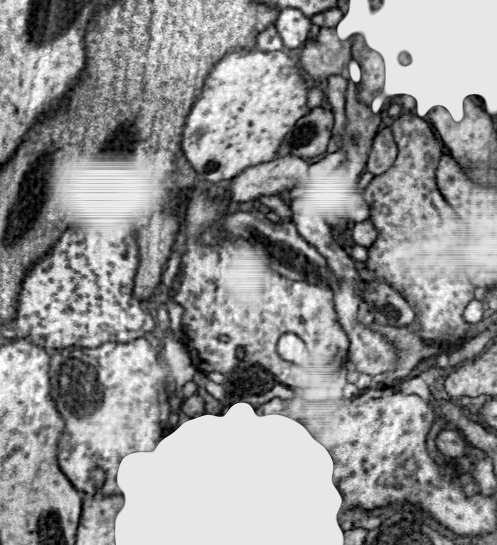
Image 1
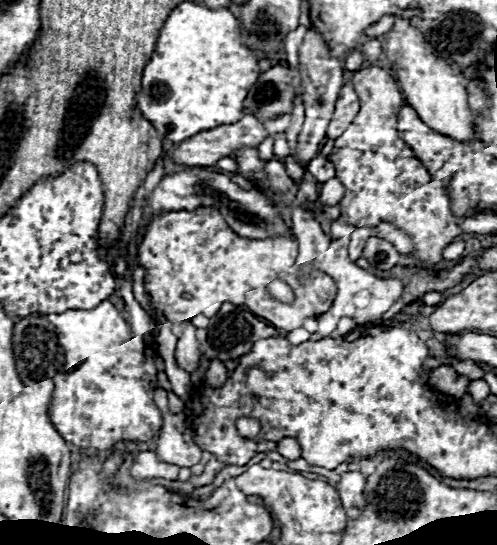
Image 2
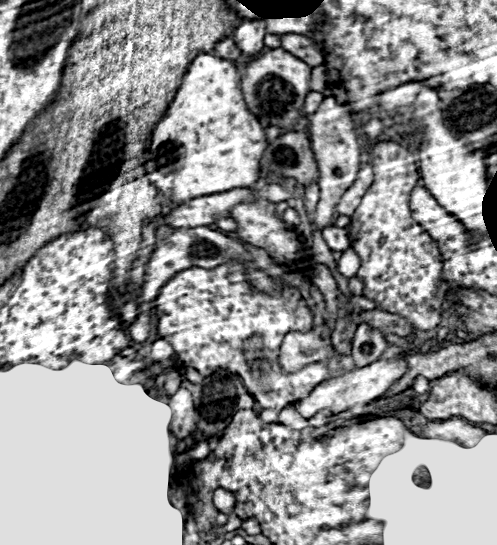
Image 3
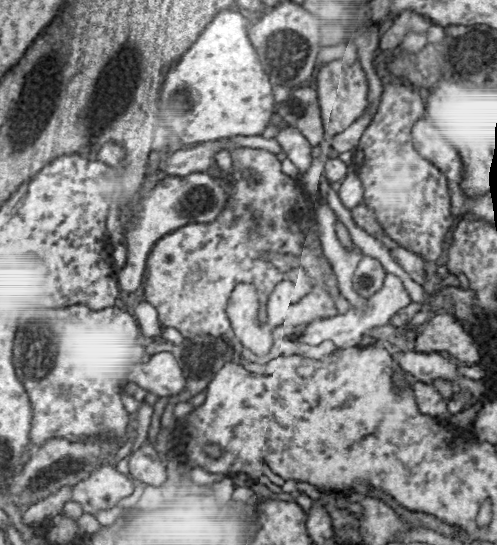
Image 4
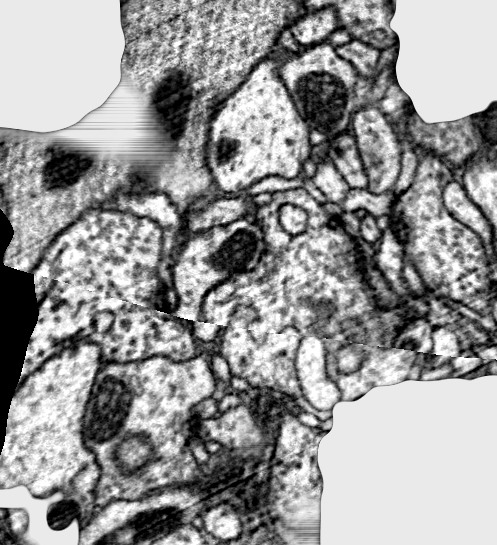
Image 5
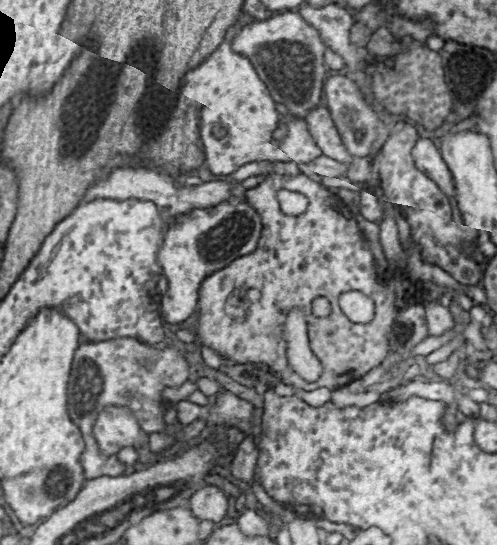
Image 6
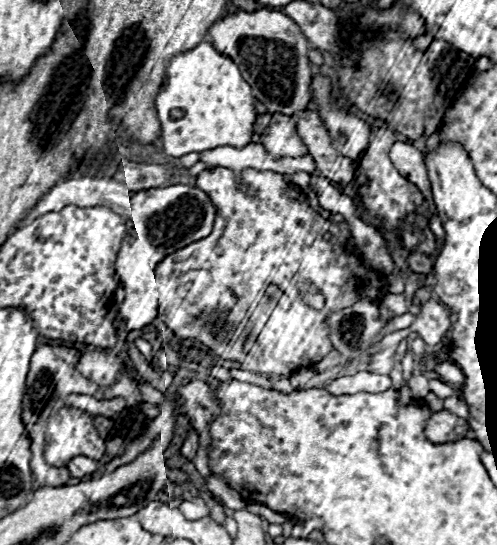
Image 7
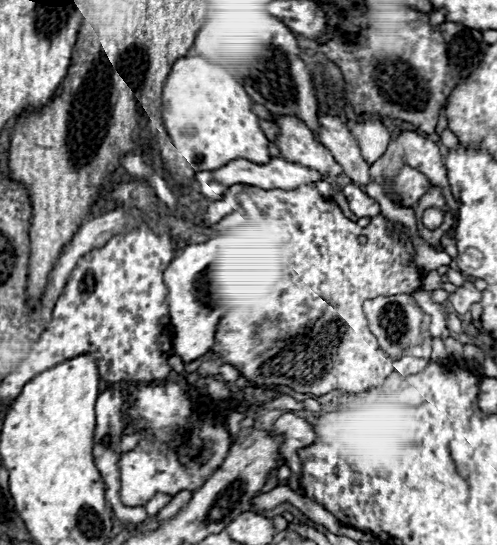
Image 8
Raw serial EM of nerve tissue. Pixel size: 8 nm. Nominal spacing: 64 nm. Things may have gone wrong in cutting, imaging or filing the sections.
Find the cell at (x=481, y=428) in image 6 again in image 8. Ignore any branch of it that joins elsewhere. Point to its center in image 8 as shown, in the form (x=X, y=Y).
(x=494, y=395)

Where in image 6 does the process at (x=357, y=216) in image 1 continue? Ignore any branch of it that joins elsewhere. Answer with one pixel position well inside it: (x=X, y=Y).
(x=373, y=211)

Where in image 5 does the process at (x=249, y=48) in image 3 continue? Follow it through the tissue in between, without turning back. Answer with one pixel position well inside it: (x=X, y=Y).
(x=316, y=29)

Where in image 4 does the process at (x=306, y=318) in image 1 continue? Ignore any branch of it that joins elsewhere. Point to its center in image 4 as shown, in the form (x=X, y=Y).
(x=272, y=215)

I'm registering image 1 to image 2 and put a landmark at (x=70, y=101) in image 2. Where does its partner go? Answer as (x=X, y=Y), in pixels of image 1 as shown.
(x=108, y=135)

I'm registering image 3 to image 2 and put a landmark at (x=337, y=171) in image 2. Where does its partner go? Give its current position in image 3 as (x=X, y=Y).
(x=352, y=246)

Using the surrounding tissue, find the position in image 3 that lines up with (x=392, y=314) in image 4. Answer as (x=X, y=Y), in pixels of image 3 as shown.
(x=396, y=380)

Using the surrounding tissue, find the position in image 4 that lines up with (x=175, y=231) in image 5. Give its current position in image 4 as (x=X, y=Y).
(x=128, y=178)

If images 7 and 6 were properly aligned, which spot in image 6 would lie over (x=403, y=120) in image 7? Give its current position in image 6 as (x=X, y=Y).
(x=420, y=117)

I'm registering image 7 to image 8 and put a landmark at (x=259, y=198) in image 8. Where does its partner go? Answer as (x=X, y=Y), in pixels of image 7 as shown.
(x=227, y=178)

